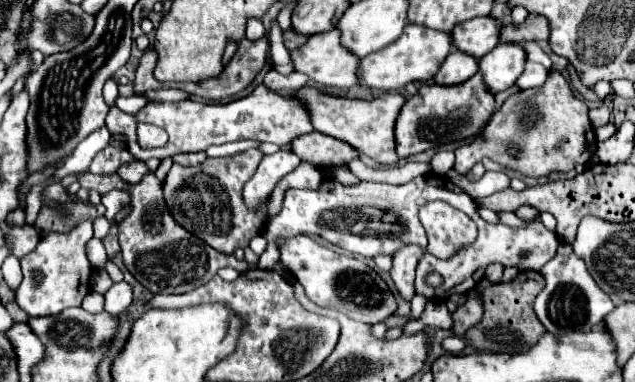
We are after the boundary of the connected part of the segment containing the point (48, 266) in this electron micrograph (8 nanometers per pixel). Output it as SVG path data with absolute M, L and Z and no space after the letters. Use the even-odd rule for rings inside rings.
M83 220L75 230L67 234L45 234L37 248L21 258L23 268L23 282L17 288L17 304L29 314L29 316L55 316L71 306L81 306L81 300L89 292L89 276L93 272L93 266L87 262L85 256L85 244L93 238L93 224L89 220ZM35 272L43 274L43 280L35 282Z

